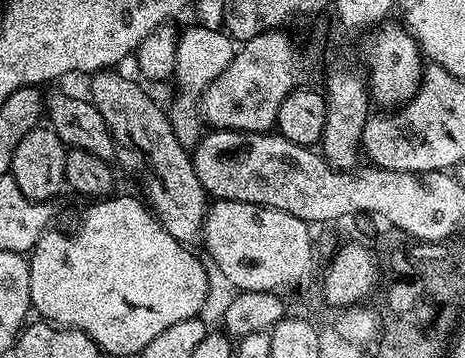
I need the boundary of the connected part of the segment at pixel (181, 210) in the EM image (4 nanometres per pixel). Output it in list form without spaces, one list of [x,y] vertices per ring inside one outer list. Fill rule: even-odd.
[[[119,70],[94,73],[90,80],[89,99],[101,118],[105,118],[105,126],[109,126],[116,145],[136,152],[143,159],[142,195],[155,219],[177,242],[198,245],[202,239],[209,197],[197,178],[197,170],[193,170],[188,149],[183,148],[181,142],[177,142],[177,134],[173,134],[170,115],[159,109],[158,102],[142,88],[142,83],[139,85],[126,80]]]

